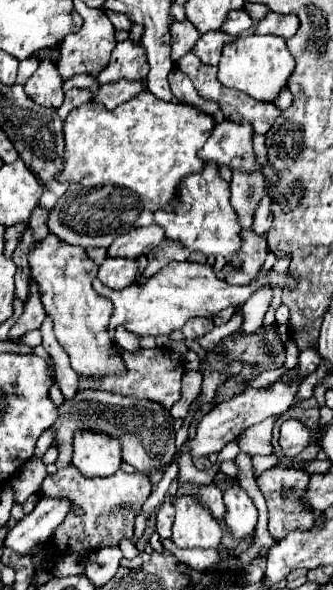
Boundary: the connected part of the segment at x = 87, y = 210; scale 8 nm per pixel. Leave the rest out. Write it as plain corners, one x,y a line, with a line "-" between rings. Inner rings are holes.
149,91
139,93
113,111
107,111
101,103
89,103
73,109
63,121
63,169
55,175
57,181
67,181
69,189
49,211
49,231
61,241
69,241
69,245
87,249
109,247
117,235
127,233
131,227
153,223
153,213
157,209
171,207
181,179
203,169
203,161
197,157
197,151
205,145
209,133
213,131
213,125
215,121
195,107
157,101

